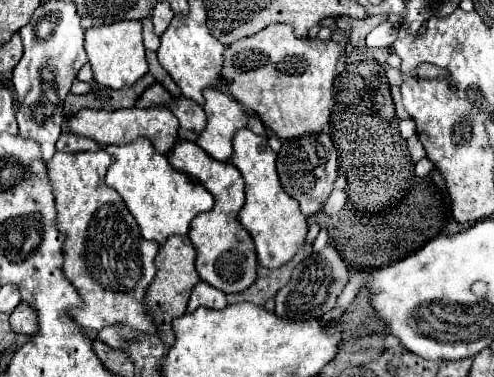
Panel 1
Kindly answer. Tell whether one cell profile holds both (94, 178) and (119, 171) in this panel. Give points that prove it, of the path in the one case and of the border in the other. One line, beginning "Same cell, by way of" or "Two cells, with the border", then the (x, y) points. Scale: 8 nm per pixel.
Two cells, with the border (104, 148), (113, 157), (113, 163), (104, 177), (105, 184), (122, 197), (126, 207), (130, 210), (138, 224), (141, 236), (148, 241), (156, 242)

